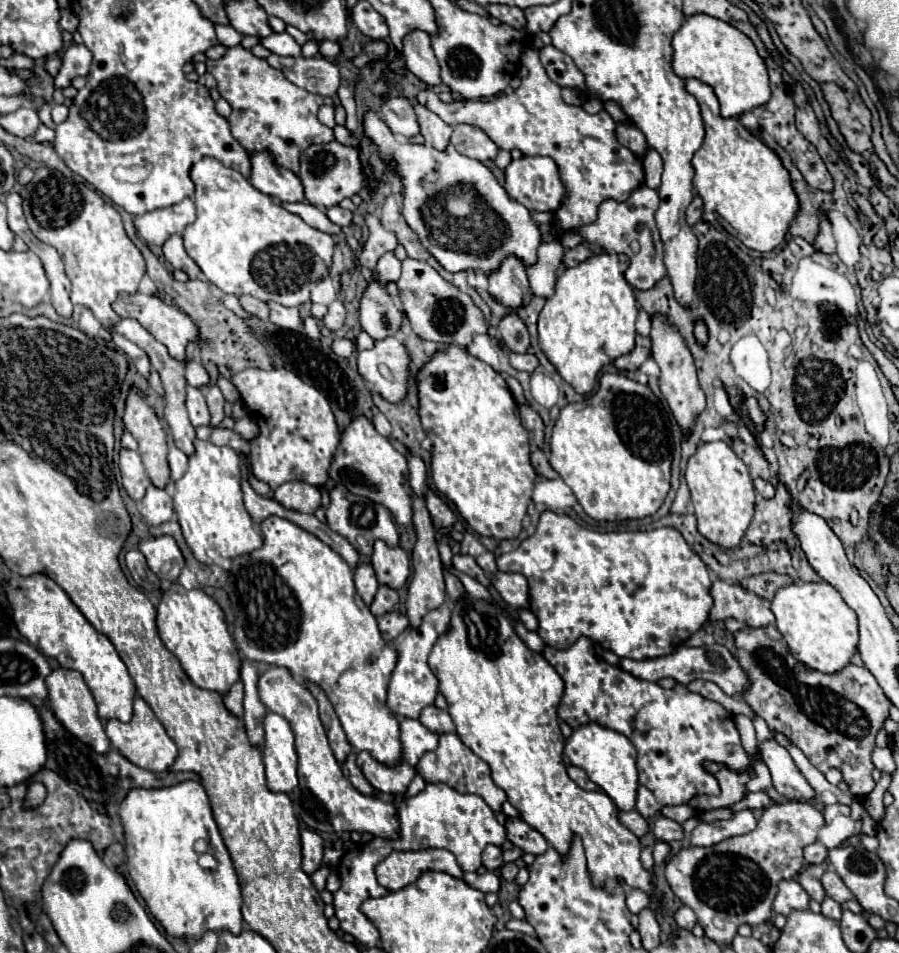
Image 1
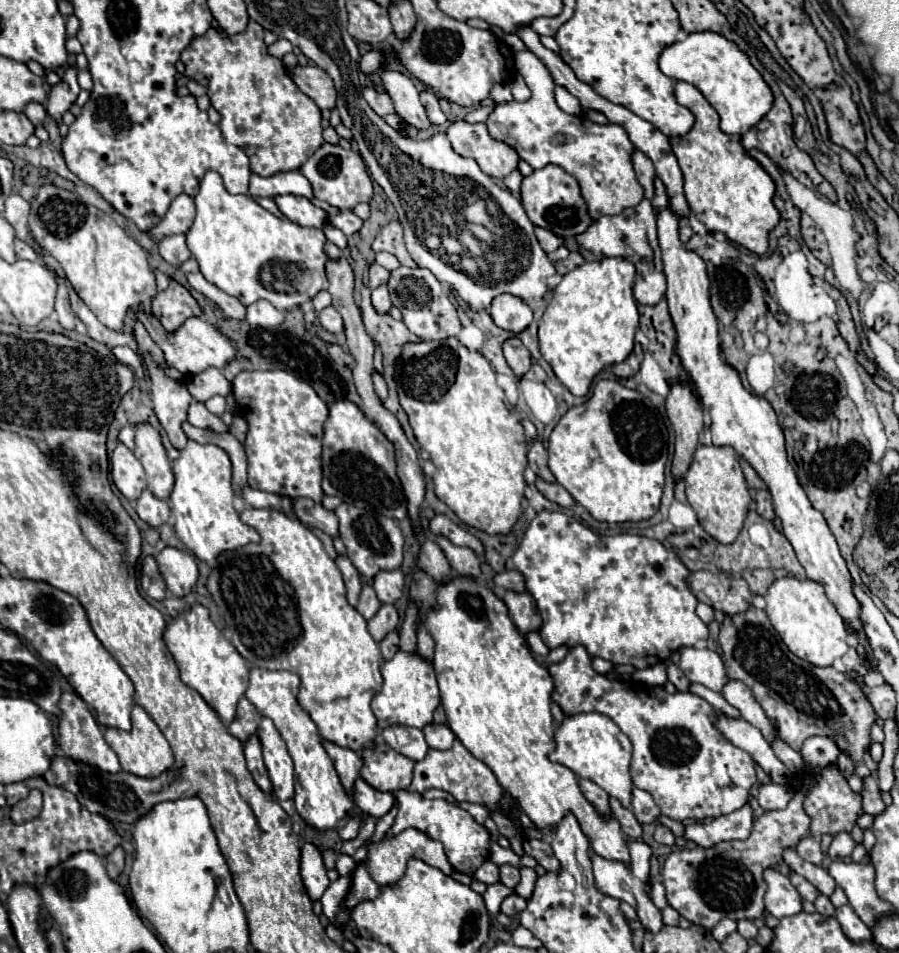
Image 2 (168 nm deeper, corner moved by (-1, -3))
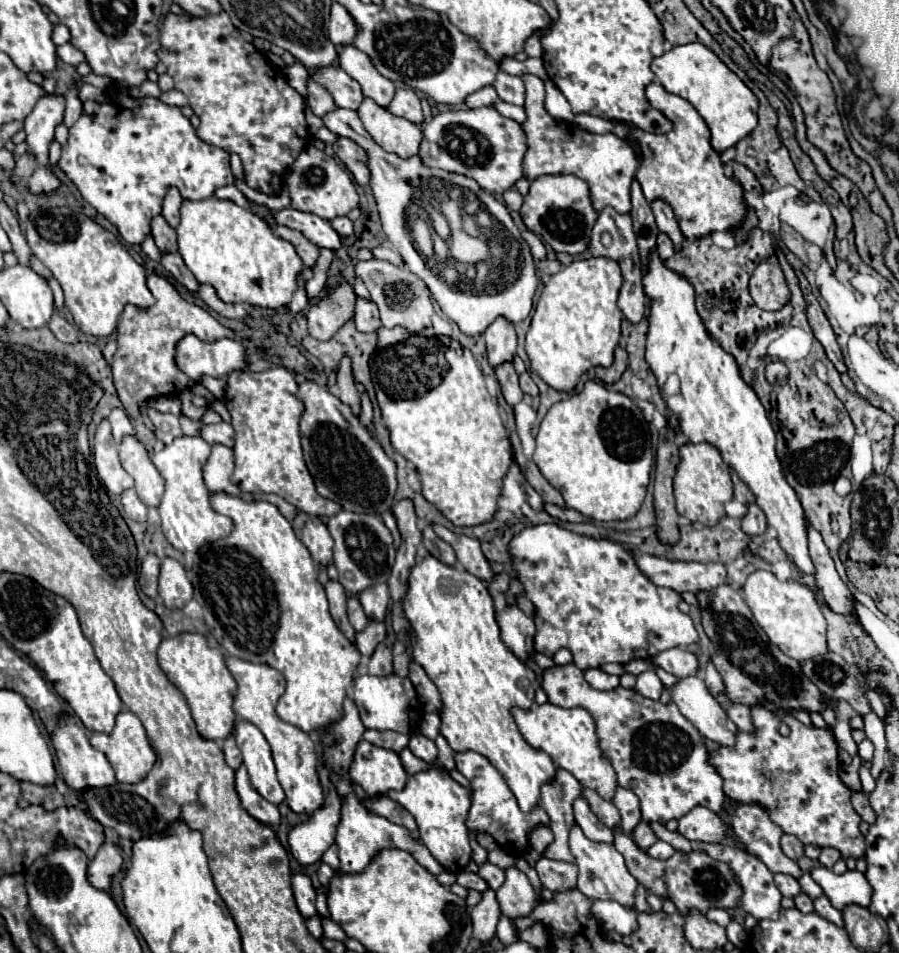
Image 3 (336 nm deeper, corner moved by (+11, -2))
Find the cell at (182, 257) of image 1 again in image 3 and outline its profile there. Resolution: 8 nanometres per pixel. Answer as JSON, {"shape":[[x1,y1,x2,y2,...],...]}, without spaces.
{"shape":[[155,216,153,222,151,222,151,236,157,244,157,248,163,252,163,254,169,254,169,252,177,252,177,236,175,236,175,228,171,228,163,216]]}

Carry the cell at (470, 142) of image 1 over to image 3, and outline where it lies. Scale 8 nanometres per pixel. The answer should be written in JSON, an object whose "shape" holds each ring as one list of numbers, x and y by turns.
{"shape":[[493,106,475,110,449,110,437,114,423,128,423,142,419,148,427,166,443,168,449,172,465,174,473,178,483,190,491,194,503,194,523,176,523,154,527,150,525,134,521,126,501,116]]}

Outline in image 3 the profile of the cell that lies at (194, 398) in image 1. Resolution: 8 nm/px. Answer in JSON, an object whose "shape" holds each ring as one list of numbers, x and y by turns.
{"shape":[[219,422,219,424,201,424,199,428,199,436,209,442,209,444,225,444,225,446,233,446,233,426]]}

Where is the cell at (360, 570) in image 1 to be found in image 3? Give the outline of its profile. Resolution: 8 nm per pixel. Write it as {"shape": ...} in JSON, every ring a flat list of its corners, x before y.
{"shape":[[349,596,349,600,347,600,347,616,349,616,351,626,353,626,357,632,367,626,367,616,365,616,363,606,361,606,361,602,359,602,357,596]]}

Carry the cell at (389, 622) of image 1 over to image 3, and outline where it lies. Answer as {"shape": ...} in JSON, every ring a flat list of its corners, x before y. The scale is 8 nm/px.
{"shape":[[381,642,375,652,371,654,369,662,369,674,375,674,375,676,387,676,393,672,393,664,391,664,391,650]]}

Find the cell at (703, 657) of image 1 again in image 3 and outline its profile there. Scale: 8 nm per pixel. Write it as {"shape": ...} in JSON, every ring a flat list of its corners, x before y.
{"shape":[[669,648,665,652,659,652,653,662,661,666,665,672,677,676,677,678,687,678,695,676,699,670,699,660,693,652,683,650,683,648]]}

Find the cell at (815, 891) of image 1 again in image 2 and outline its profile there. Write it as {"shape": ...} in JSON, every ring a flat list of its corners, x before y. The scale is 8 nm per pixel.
{"shape":[[791,873,789,877,791,877,793,887,799,891,799,895,801,895,803,899,807,899,807,901,815,901,815,899,817,899,819,891,817,891,817,889,807,881,807,879,803,879,803,877,797,875,797,873]]}

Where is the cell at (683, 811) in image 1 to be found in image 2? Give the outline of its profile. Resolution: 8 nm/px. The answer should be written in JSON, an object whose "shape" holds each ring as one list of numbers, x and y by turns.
{"shape":[[661,815,661,817,657,819,657,823,669,827,675,837,683,837,683,835,685,835,685,827,683,827,683,823,679,823,679,821,673,821,673,819,667,819,665,815]]}

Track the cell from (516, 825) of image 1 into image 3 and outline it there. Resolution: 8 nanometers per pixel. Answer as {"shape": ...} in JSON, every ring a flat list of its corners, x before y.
{"shape":[[541,856,535,862,535,870,541,878,541,884,545,888,549,888,551,892,569,890,569,888,575,888,575,884,577,884,577,866,575,864,549,860,549,858]]}

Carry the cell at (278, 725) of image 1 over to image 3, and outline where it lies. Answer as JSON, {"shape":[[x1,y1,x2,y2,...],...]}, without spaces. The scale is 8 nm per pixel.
{"shape":[[241,718,237,720,235,734,253,788,271,804,281,804,285,800,285,792,275,774,269,742,265,740,265,736,259,732,255,724]]}

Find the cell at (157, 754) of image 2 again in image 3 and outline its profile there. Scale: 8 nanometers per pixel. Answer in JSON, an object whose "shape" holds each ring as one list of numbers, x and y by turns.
{"shape":[[123,710,123,712,117,714,117,724,115,724,113,732,109,732,109,734,93,732,89,742,95,750,99,750,107,756,107,760,111,762,111,766,117,774,117,782,129,782,129,784,141,782,157,760,157,754,155,754,155,750,151,748,149,740,147,740,147,734,145,734,145,728,143,728,141,720,129,710]]}

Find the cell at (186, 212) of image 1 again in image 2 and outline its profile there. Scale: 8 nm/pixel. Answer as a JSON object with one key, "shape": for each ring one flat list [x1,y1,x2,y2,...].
{"shape":[[181,193,179,197,173,199,167,215,161,219,161,223,157,223,151,229,151,239,163,239,167,235,175,235,175,233,187,233,189,227,193,225,195,219,195,203,189,195]]}

